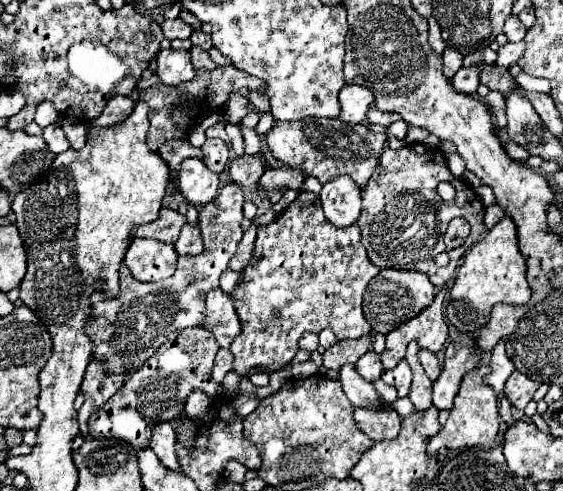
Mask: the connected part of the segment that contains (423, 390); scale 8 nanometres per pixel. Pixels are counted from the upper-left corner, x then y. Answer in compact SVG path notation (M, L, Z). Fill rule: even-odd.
M411 342L409 348L407 348L407 356L405 356L407 362L409 362L409 366L411 366L411 372L413 372L413 382L411 382L409 398L411 398L411 402L415 404L417 410L427 410L431 406L433 382L427 378L425 370L421 368L419 358L417 358L417 352L419 352L417 342Z

